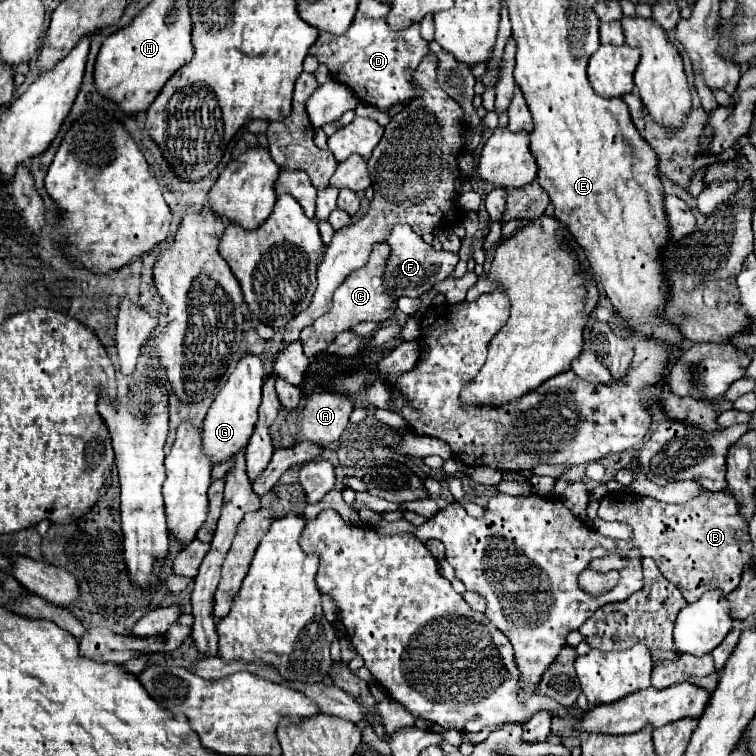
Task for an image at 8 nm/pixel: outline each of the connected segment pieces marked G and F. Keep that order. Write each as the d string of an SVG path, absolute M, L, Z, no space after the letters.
M247 353L229 375L223 389L217 393L205 421L203 421L203 451L211 455L213 463L221 463L233 457L243 445L247 445L253 427L257 423L257 409L261 403L261 387L265 383L265 367L259 355Z
M395 225L385 243L391 249L391 255L387 259L385 265L385 285L387 285L387 293L391 295L393 301L397 301L399 297L407 295L407 297L421 297L427 289L431 289L433 283L443 281L449 277L449 273L453 271L453 267L459 261L459 253L451 253L451 251L435 251L431 245L427 245L419 235L415 235L415 231L407 225Z

